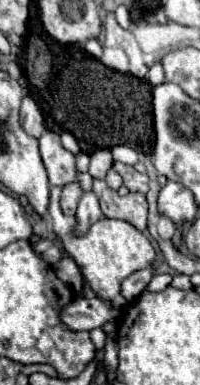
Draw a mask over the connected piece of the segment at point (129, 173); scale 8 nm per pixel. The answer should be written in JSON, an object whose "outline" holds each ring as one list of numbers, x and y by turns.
{"outline":[[115,163,115,169,123,177,123,183,129,191,141,191,141,193,149,191,149,177,147,175,141,175,131,165,123,165,123,163]]}

